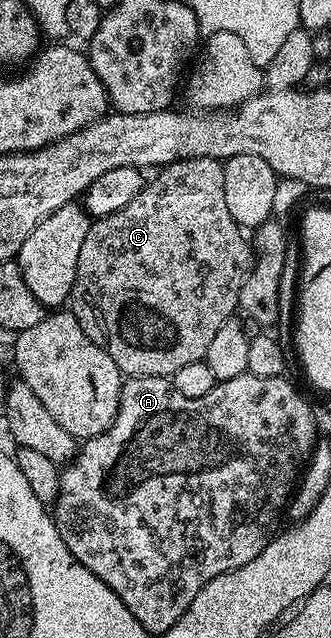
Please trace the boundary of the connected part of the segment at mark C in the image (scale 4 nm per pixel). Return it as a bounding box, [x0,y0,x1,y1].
[69,158,253,378]

